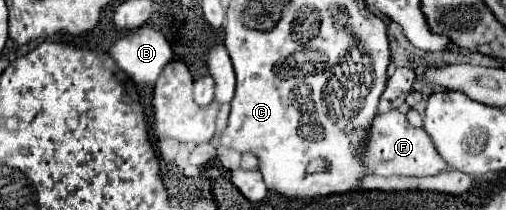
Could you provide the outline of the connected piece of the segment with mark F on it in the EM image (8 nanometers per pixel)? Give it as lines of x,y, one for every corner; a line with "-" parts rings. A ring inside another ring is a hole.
399,111
377,115
369,131
369,143
363,153
363,163
375,175
405,175
405,177
433,177
449,171
449,165
439,157
431,137
425,129
413,127
407,117

